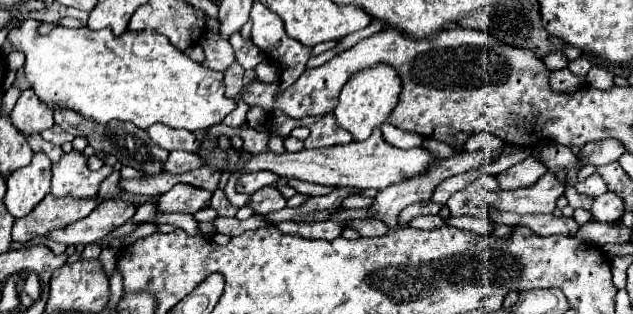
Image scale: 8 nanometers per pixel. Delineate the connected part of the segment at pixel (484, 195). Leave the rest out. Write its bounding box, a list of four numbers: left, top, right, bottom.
[447,173,563,217]

